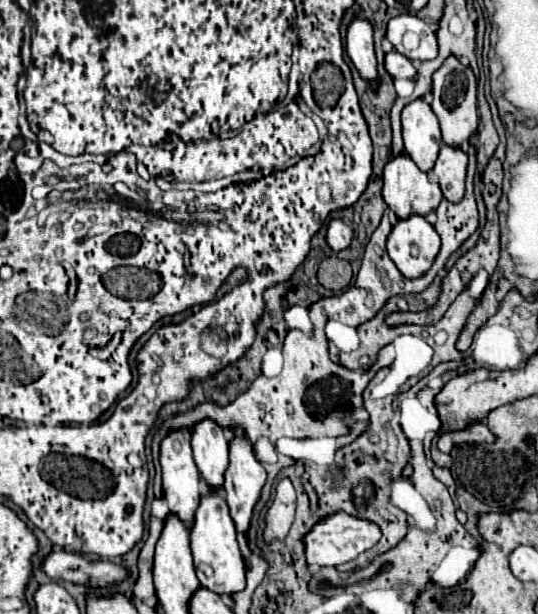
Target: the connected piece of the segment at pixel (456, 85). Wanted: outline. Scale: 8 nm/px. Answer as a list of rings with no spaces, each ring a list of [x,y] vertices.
[[[448,56],[432,76],[432,110],[440,120],[442,140],[454,146],[466,146],[478,128],[476,108],[476,78],[470,66],[464,66],[456,56]]]

